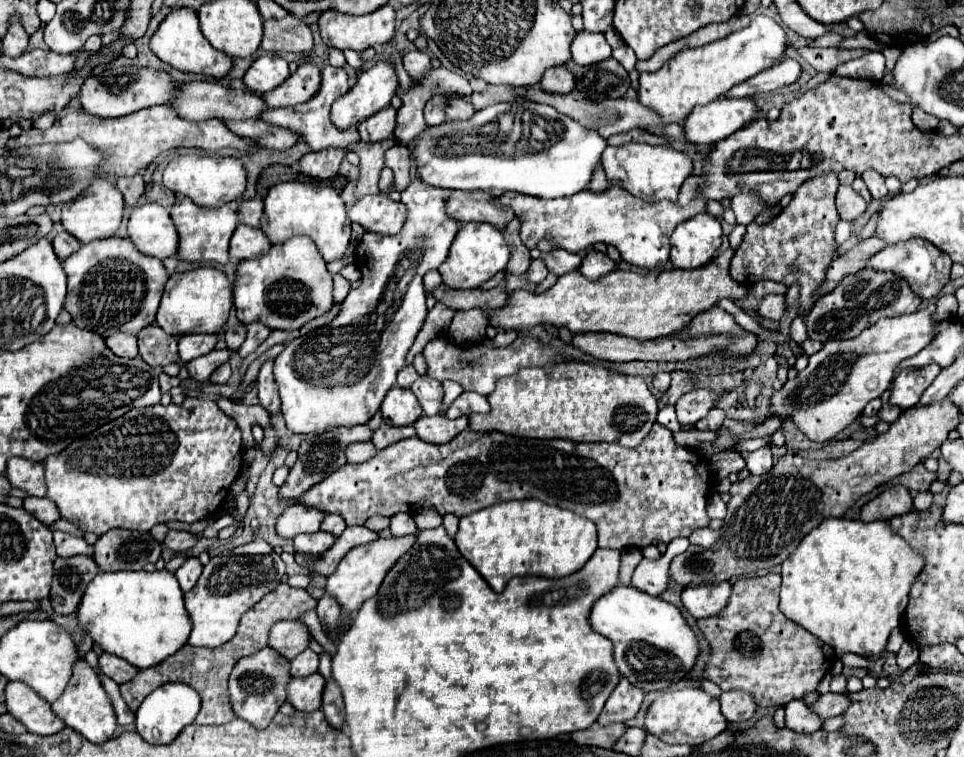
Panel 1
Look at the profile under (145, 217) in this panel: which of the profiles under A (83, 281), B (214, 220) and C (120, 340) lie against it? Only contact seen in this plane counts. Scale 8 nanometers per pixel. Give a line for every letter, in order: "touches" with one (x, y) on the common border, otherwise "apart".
A: touches (142, 252)
B: touches (176, 231)
C: apart

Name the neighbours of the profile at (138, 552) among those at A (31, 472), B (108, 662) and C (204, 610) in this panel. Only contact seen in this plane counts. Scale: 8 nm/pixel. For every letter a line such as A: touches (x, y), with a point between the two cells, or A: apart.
A: apart
B: apart
C: apart

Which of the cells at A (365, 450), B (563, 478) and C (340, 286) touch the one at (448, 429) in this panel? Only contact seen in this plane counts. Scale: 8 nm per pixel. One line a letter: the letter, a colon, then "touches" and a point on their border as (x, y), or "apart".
A: apart
B: touches (439, 443)
C: apart

